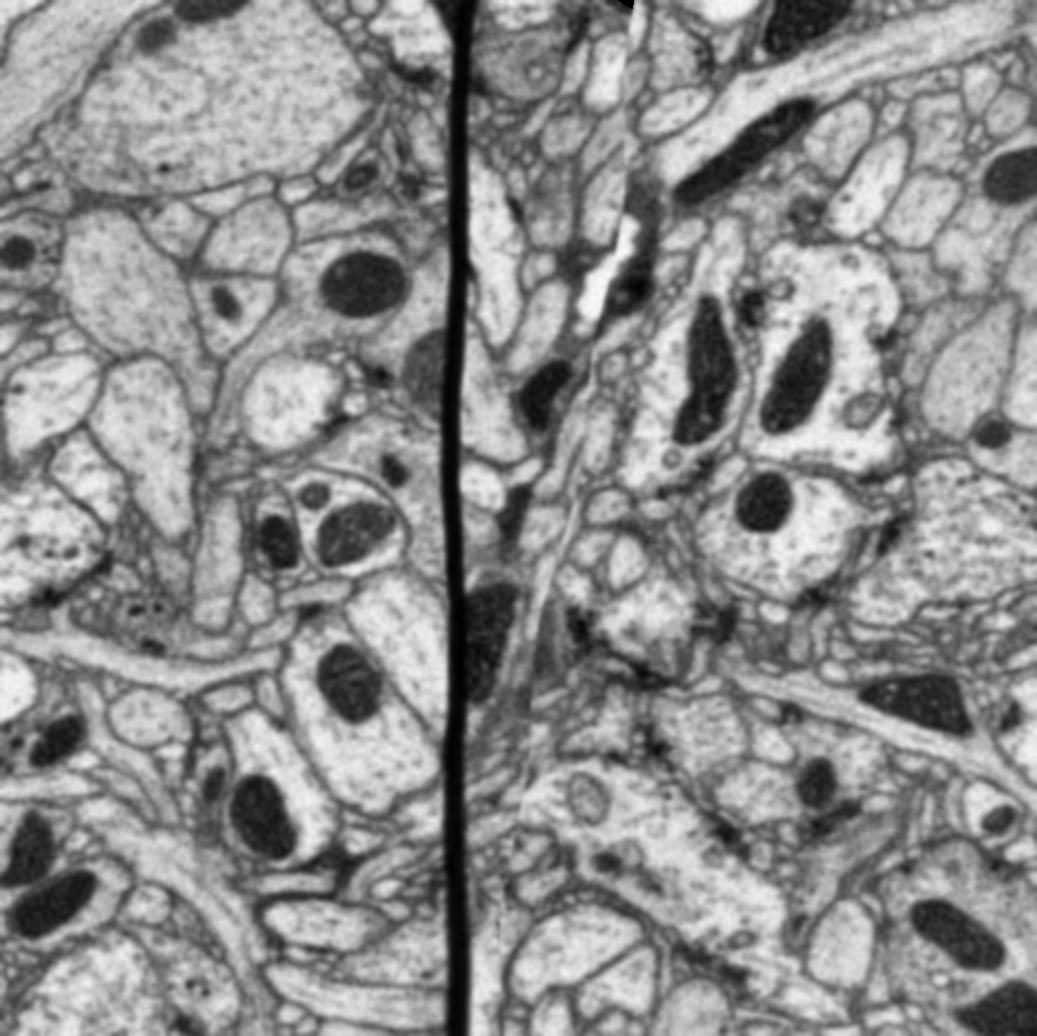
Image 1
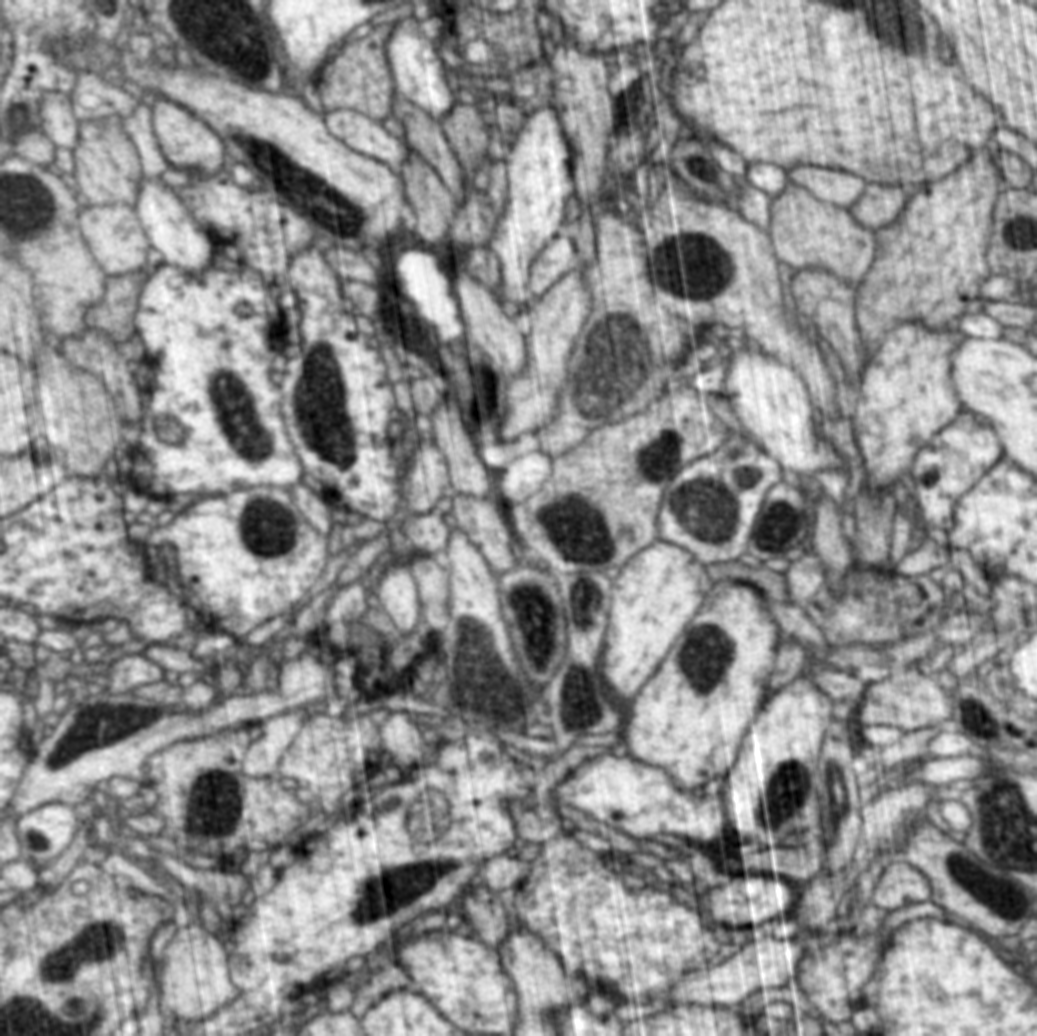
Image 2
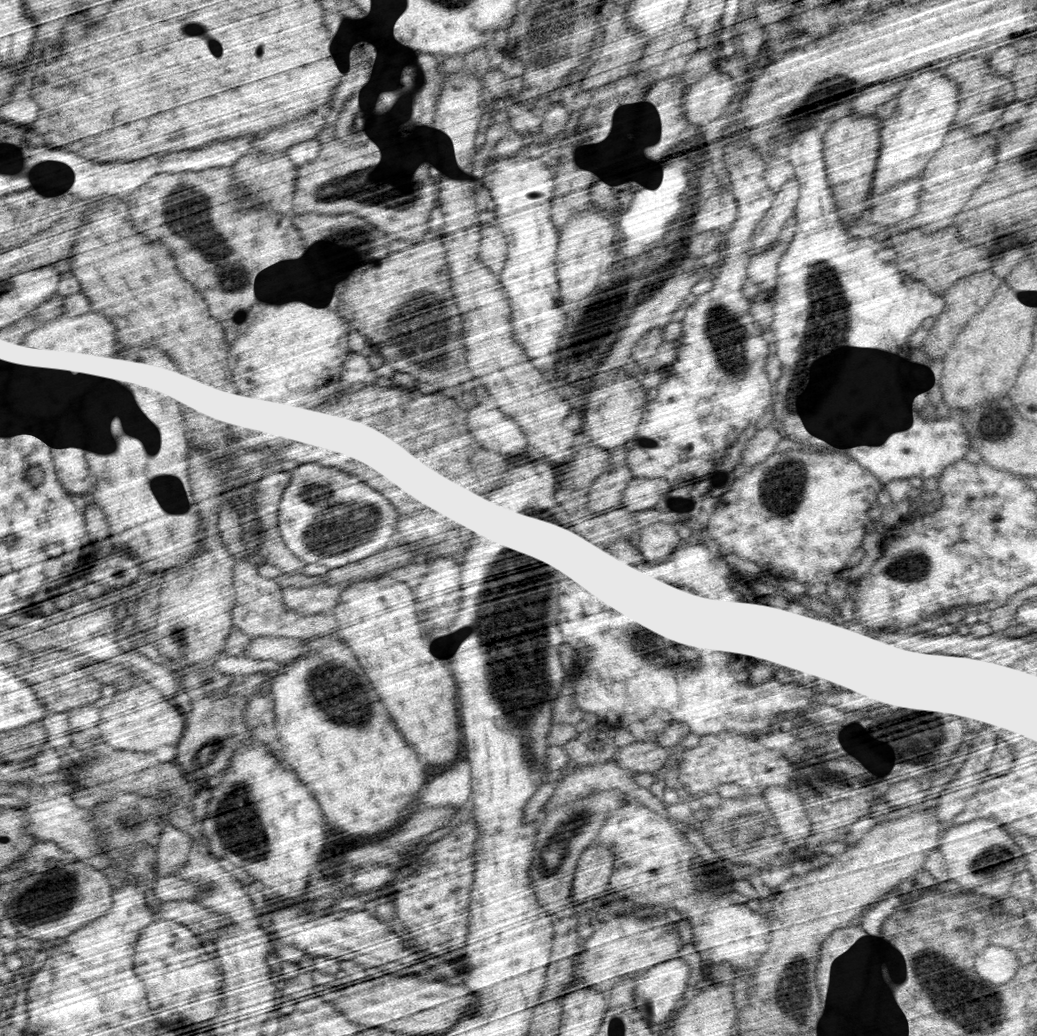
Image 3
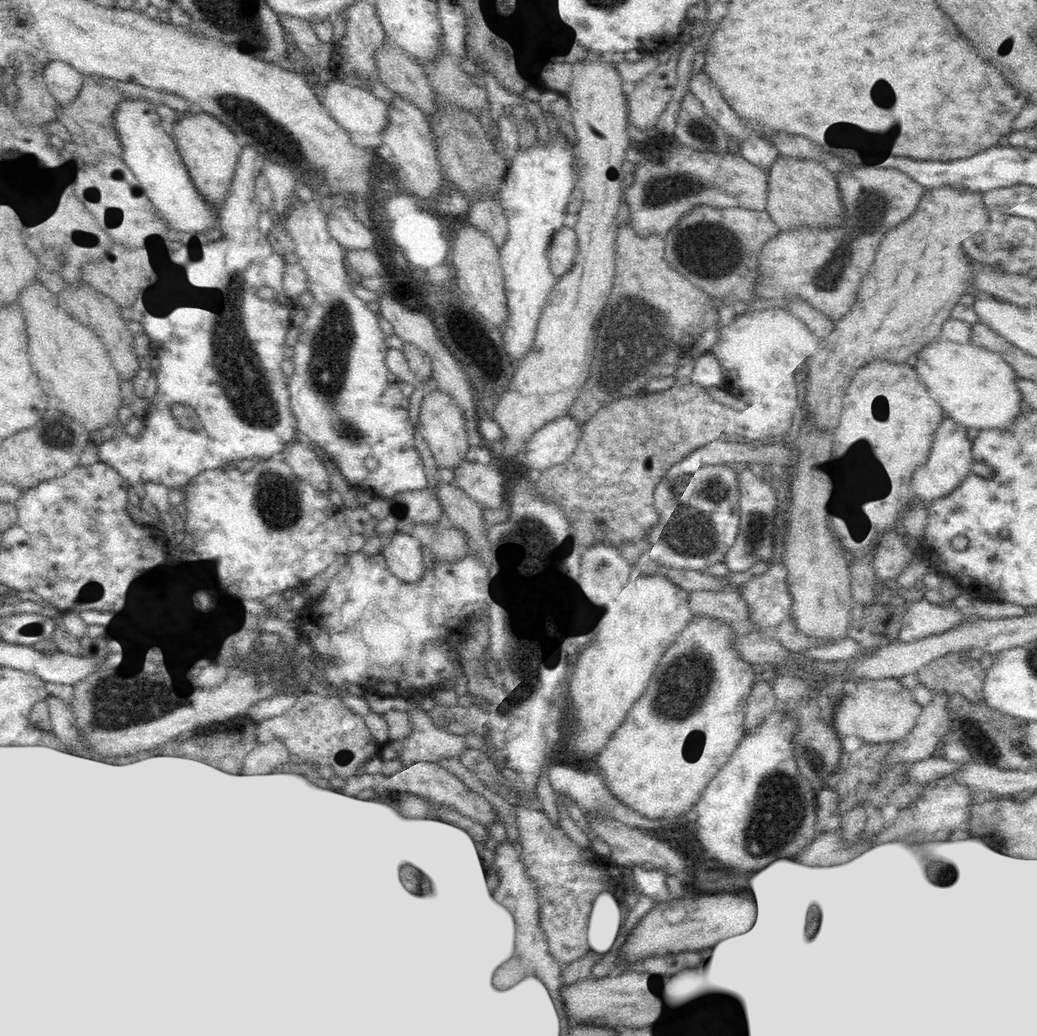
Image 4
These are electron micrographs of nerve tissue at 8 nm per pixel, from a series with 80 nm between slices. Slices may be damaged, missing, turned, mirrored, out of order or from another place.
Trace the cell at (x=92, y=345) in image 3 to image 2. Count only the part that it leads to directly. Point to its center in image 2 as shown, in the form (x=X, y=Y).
(x=994, y=378)

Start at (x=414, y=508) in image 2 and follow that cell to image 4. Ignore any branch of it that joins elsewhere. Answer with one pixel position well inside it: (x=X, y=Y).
(x=441, y=423)

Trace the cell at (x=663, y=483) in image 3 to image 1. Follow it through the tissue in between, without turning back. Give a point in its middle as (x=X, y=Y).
(x=608, y=507)

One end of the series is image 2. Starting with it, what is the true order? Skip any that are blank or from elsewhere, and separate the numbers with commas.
2, 1, 4, 3

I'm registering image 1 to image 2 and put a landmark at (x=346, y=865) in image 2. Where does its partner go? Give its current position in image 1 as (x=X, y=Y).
(x=678, y=846)

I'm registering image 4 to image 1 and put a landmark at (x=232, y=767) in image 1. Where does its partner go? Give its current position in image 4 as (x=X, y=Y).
(x=801, y=762)

